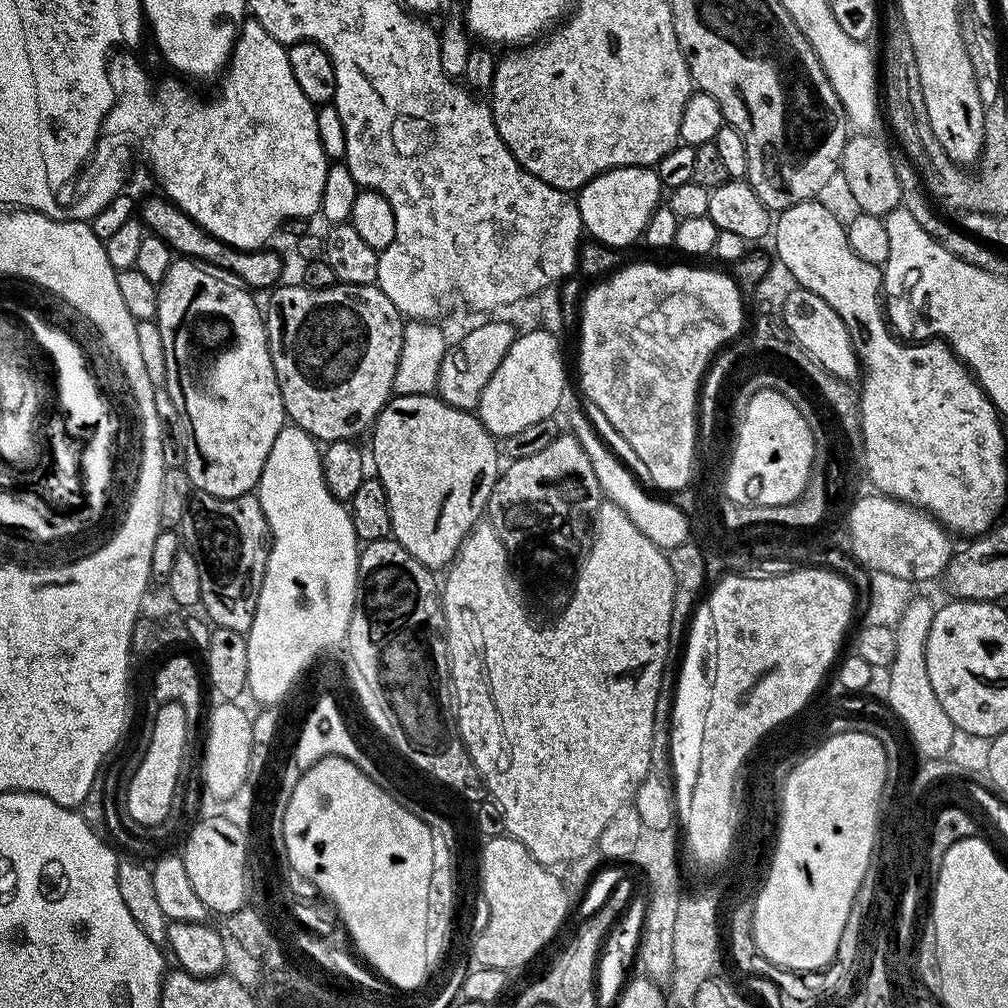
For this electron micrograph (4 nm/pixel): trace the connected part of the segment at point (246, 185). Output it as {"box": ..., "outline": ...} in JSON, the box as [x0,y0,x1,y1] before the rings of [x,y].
{"box":[103,18,330,250],"outline":[[[251,18],[245,19],[244,23],[241,24],[240,34],[236,37],[236,45],[232,47],[232,54],[228,57],[227,65],[218,80],[220,93],[213,100],[203,100],[202,97],[195,96],[184,85],[187,83],[180,78],[162,81],[160,93],[156,93],[156,88],[152,85],[147,70],[132,57],[135,55],[124,50],[120,51],[117,51],[111,57],[108,65],[108,74],[110,82],[113,84],[115,100],[111,110],[105,116],[103,131],[108,134],[133,132],[140,139],[141,146],[148,151],[148,164],[152,167],[157,182],[164,187],[162,189],[163,195],[171,200],[173,204],[177,204],[195,224],[201,224],[207,232],[214,234],[214,238],[218,238],[230,246],[260,250],[267,245],[264,243],[279,230],[280,223],[283,220],[300,220],[303,216],[313,215],[315,217],[319,213],[320,203],[322,202],[322,185],[326,182],[326,170],[330,161],[322,150],[322,142],[318,138],[317,105],[312,104],[310,98],[306,98],[306,94],[302,94],[302,89],[298,87],[298,81],[294,79],[294,74],[290,70],[287,47],[278,43],[274,38],[270,38],[270,34],[266,34],[266,29],[261,24]]]}

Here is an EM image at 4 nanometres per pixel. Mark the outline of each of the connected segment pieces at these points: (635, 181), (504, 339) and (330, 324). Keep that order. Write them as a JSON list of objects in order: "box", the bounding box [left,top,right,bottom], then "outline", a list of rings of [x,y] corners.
[{"box":[578,166,662,250],"outline":[[[652,166],[611,168],[610,171],[595,176],[578,193],[583,231],[593,240],[601,240],[603,244],[624,250],[627,244],[643,237],[644,228],[661,203],[660,192],[662,193],[662,185],[655,167]]]},{"box":[435,318,518,412],"outline":[[[488,318],[485,324],[472,328],[460,341],[453,343],[446,355],[442,358],[442,366],[438,370],[435,395],[439,396],[450,406],[463,412],[472,412],[479,409],[482,390],[486,390],[486,382],[494,378],[494,370],[502,366],[502,358],[515,342],[518,332],[512,329],[504,320]]]},{"box":[266,282,405,442],"outline":[[[337,282],[326,290],[314,290],[303,286],[297,286],[297,288],[284,287],[277,287],[271,293],[271,296],[273,296],[268,308],[266,304],[266,327],[268,330],[270,358],[274,362],[274,370],[278,378],[278,386],[282,394],[282,402],[284,403],[287,419],[291,423],[297,424],[302,430],[306,430],[312,435],[312,439],[317,442],[352,440],[356,438],[359,432],[367,433],[372,425],[376,423],[376,415],[385,408],[394,395],[392,387],[394,386],[394,374],[398,370],[398,358],[402,354],[405,317],[400,315],[399,310],[394,306],[394,302],[390,302],[390,298],[386,298],[386,294],[382,294],[382,290],[377,288],[375,284],[354,286],[353,284]]]}]

